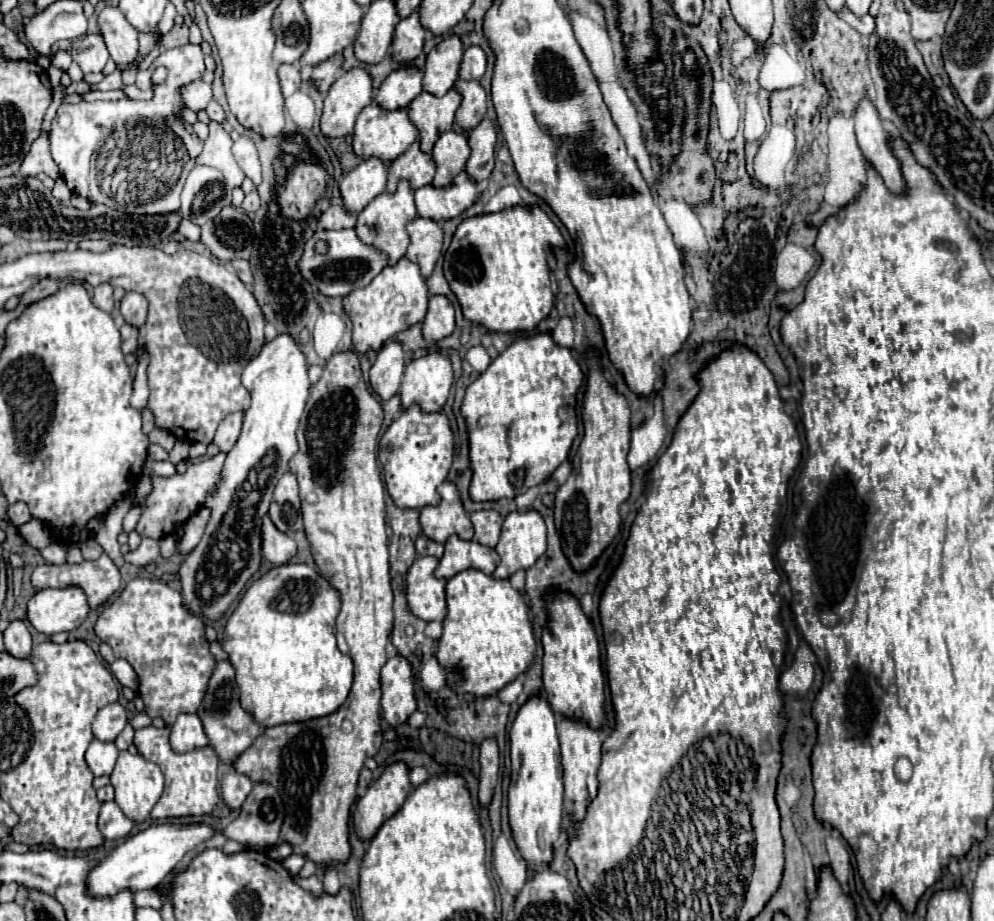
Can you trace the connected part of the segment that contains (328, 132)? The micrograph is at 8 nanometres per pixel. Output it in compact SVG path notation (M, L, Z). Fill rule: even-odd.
M362 67L344 71L324 99L320 129L326 137L344 137L354 131L356 117L372 103L372 77Z

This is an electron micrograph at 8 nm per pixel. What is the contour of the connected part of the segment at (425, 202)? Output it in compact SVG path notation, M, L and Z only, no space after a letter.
M466 171L454 177L454 181L448 187L434 187L424 185L414 191L416 209L418 215L440 221L440 219L452 219L458 217L462 211L478 203L480 191L478 183L470 179Z

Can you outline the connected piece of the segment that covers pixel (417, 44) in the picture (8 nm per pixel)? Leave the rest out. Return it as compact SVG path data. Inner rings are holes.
M414 11L410 17L402 19L396 25L396 33L392 41L394 59L400 63L416 59L422 53L424 39L426 39L426 29L420 23L420 13Z

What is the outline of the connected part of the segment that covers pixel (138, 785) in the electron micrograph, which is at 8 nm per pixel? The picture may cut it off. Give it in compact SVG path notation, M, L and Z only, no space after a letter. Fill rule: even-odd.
M122 751L110 775L116 803L132 821L144 821L162 795L164 777L156 763Z

